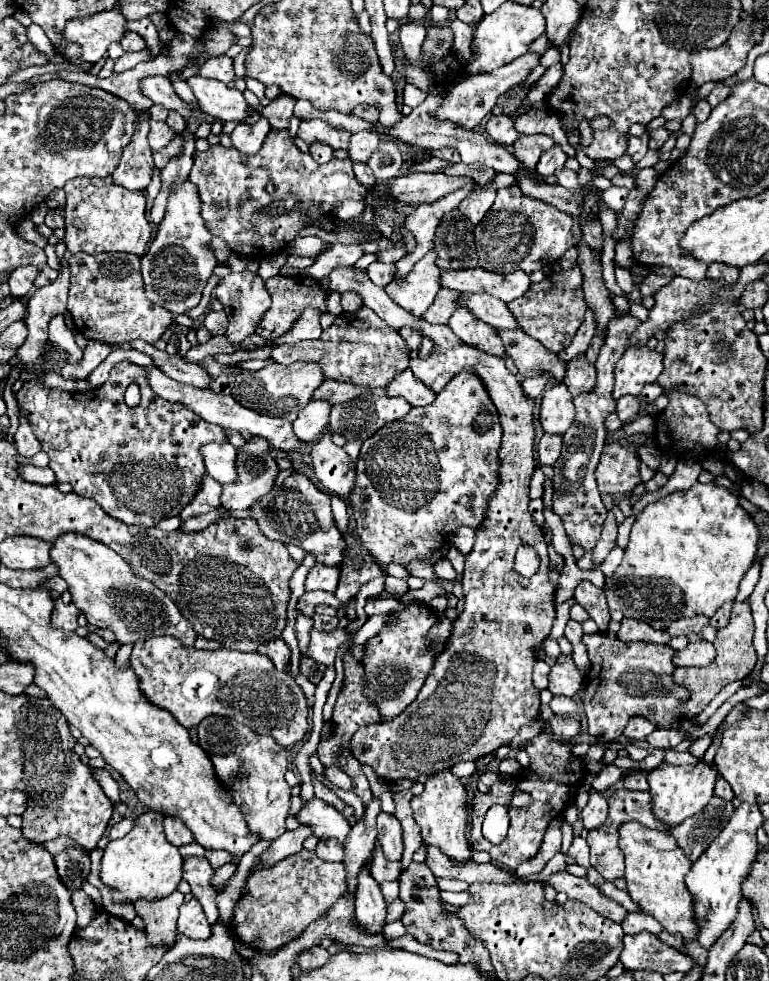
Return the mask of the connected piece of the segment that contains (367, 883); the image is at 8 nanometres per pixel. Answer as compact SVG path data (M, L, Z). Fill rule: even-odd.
M369 865L363 867L359 873L359 887L357 887L357 901L355 901L355 915L357 923L369 933L369 935L381 935L385 927L385 915L387 915L387 903L381 895L379 885L371 879Z

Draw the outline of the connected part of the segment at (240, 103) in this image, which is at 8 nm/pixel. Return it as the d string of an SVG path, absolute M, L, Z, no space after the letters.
M199 75L189 77L187 83L193 89L201 111L207 111L207 115L223 121L245 121L249 117L249 105L235 87L231 89L221 81L203 79Z

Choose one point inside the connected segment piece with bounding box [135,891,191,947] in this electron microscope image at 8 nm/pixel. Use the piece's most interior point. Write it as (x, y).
(160, 917)

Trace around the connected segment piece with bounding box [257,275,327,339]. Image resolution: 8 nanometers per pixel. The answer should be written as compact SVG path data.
M277 275L277 277L267 279L265 287L271 295L271 311L267 311L263 323L259 325L259 331L257 331L265 339L277 339L277 337L285 335L287 331L291 331L291 325L299 319L299 315L305 311L305 307L317 307L321 313L327 311L327 305L325 305L327 293L311 277L305 277L305 275L297 275L297 277Z

